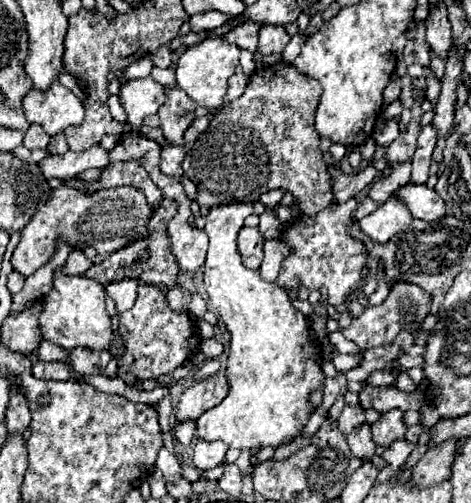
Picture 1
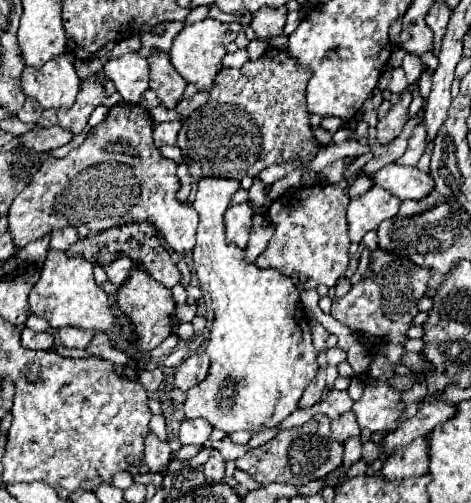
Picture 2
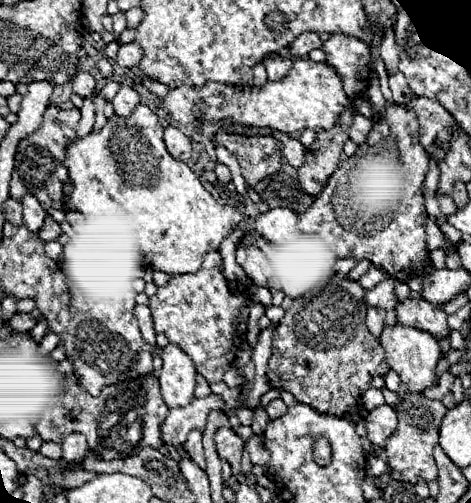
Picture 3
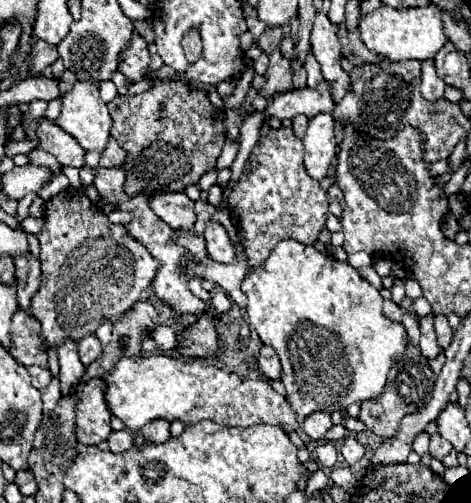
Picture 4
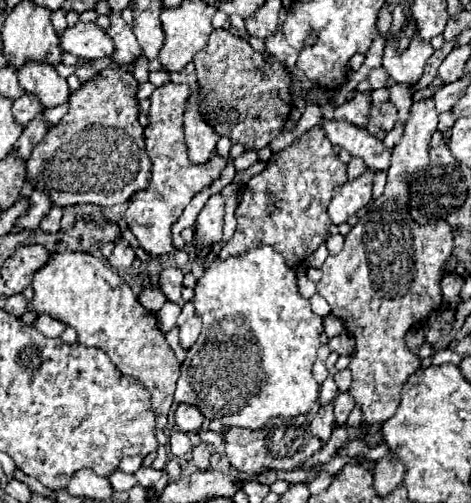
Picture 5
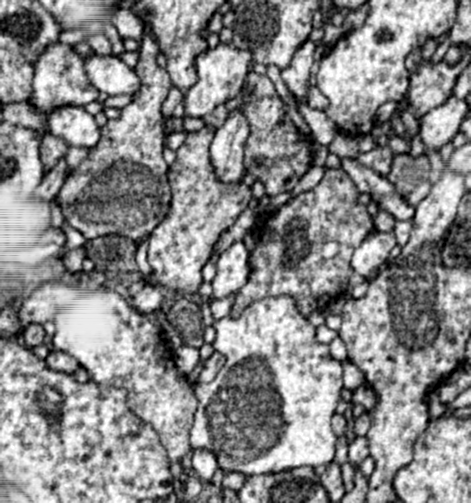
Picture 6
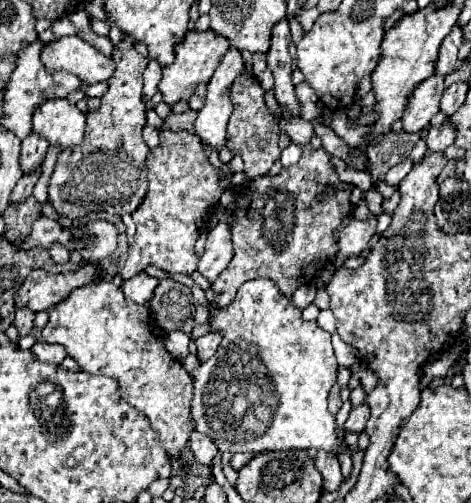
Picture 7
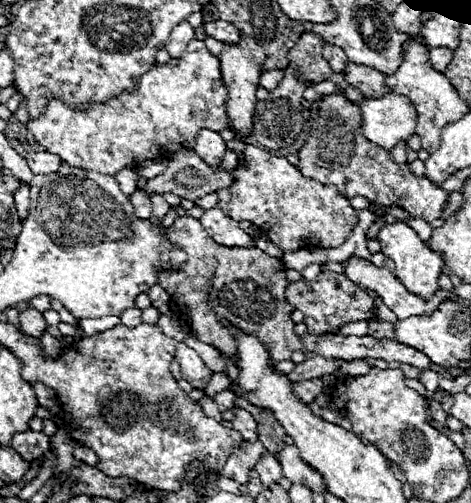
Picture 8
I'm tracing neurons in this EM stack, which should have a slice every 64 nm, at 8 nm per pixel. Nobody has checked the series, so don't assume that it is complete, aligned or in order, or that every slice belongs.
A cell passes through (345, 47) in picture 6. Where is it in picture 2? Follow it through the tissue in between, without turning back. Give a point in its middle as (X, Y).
(345, 44)

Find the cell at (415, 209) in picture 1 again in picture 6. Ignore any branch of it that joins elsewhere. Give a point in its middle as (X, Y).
(378, 187)

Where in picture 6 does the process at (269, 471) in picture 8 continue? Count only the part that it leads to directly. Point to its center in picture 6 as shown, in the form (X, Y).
(463, 160)

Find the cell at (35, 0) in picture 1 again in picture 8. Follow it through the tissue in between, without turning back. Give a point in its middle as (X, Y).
(437, 104)

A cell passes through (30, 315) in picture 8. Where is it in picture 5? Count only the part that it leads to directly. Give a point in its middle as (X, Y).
(344, 404)

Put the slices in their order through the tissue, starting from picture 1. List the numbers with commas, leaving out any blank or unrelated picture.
1, 2, 3, 4, 5, 6, 7, 8

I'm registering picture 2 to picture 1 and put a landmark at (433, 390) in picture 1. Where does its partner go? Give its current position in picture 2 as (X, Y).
(419, 373)

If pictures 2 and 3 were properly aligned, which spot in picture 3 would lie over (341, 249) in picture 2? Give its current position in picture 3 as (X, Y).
(168, 332)

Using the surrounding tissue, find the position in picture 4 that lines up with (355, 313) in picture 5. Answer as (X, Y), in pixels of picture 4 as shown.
(392, 242)

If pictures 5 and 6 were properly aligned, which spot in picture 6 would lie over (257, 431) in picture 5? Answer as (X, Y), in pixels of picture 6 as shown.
(270, 476)

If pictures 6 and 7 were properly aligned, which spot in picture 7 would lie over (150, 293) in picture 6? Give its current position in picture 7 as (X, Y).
(139, 278)

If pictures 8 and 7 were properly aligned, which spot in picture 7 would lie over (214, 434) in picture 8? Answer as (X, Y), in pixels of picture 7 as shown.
(412, 204)

